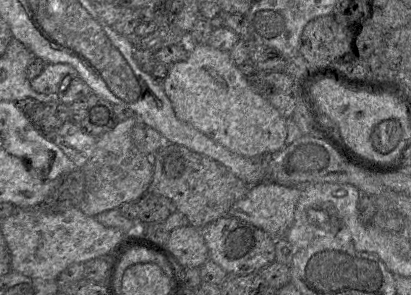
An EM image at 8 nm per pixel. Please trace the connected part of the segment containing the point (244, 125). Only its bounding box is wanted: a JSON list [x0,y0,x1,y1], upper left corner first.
[161,44,287,157]

